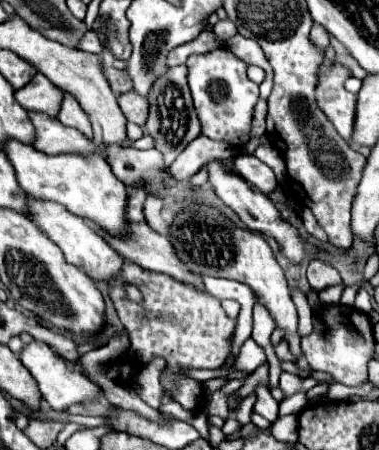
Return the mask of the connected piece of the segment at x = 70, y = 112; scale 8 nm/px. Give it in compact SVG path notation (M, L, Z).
M69 93L63 95L63 101L61 101L61 109L59 109L57 119L59 119L63 125L69 125L69 127L79 129L79 131L85 133L87 137L93 135L93 133L91 133L89 117L83 113L83 109L79 107L79 103L77 103Z

